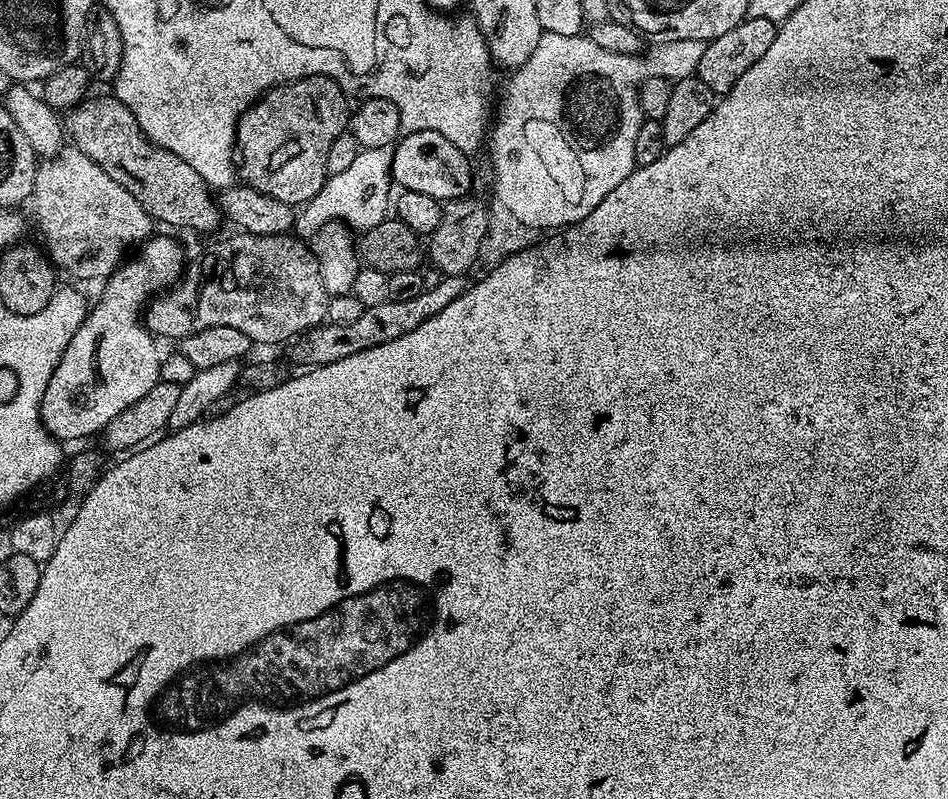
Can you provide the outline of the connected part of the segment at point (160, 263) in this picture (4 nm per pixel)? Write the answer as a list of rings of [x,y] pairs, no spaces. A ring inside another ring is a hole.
[[[154,234],[139,245],[135,255],[125,259],[124,263],[108,277],[103,285],[105,288],[100,301],[94,304],[82,326],[78,326],[74,338],[70,338],[70,346],[66,346],[46,386],[46,394],[40,407],[40,421],[53,440],[67,442],[80,440],[83,436],[92,436],[95,432],[96,435],[103,433],[105,426],[114,418],[118,418],[122,410],[134,406],[134,402],[138,402],[142,394],[150,394],[153,386],[161,381],[162,352],[156,349],[157,337],[148,331],[142,313],[153,297],[163,293],[185,271],[184,252],[170,237]]]

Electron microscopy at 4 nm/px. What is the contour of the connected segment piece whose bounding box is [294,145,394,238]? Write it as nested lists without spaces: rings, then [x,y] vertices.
[[[374,147],[376,152],[390,152],[388,156],[372,156],[372,148],[361,149],[353,164],[343,172],[328,176],[318,194],[297,213],[295,233],[302,238],[312,237],[322,225],[341,222],[358,232],[365,232],[387,219],[392,204],[393,147]]]

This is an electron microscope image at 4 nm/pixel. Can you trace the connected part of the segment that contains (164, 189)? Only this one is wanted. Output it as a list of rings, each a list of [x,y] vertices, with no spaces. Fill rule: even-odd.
[[[115,95],[86,98],[66,116],[66,136],[90,162],[102,166],[118,186],[126,186],[130,194],[152,216],[153,221],[172,228],[189,228],[192,232],[212,232],[222,224],[222,213],[213,189],[194,170],[170,150],[159,148],[141,131],[126,105]]]

